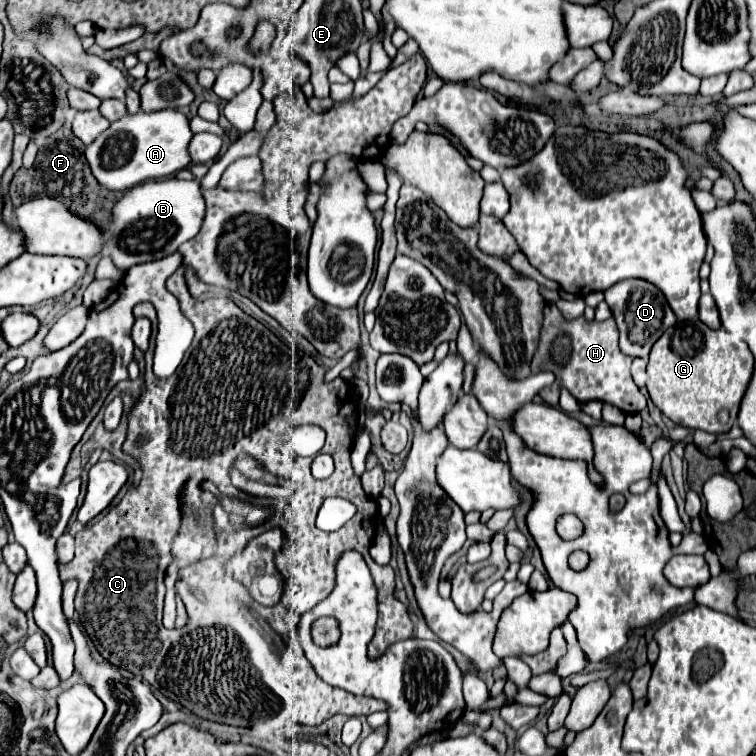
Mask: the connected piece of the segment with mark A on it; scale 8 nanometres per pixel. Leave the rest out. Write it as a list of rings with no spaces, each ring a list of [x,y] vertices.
[[[166,108],[158,112],[136,112],[112,122],[110,128],[104,130],[104,134],[100,134],[84,154],[100,186],[108,190],[130,190],[150,178],[166,178],[188,168],[192,164],[188,154],[188,142],[192,136],[188,118],[180,110]]]

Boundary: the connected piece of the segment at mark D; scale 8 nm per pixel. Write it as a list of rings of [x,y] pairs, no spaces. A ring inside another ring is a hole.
[[[642,278],[622,280],[622,282],[614,284],[612,288],[608,288],[604,292],[604,296],[606,296],[606,304],[610,306],[612,316],[620,328],[620,350],[632,358],[634,356],[648,358],[652,344],[664,334],[666,328],[670,328],[676,322],[676,316],[674,316],[672,308],[668,306],[664,294],[650,282],[644,282]]]

